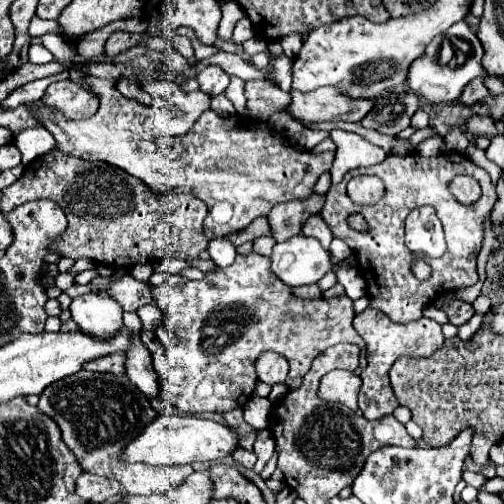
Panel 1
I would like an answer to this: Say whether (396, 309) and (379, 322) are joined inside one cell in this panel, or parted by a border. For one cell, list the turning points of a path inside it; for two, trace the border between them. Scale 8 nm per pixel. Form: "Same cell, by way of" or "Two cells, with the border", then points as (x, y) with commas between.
Two cells, with the border (370, 306), (373, 309), (383, 311), (395, 323), (412, 323), (424, 317)

